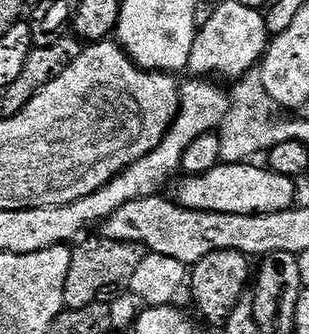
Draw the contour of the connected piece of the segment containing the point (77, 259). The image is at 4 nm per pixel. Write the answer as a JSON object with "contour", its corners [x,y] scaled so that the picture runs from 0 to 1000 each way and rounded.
{"contour":[[[314,716],[236,734],[233,784],[220,796],[220,832],[207,844],[207,913],[217,925],[269,922],[366,889],[372,877],[417,853],[427,820],[440,820],[440,796],[466,784],[476,751],[453,731],[398,719]]]}

